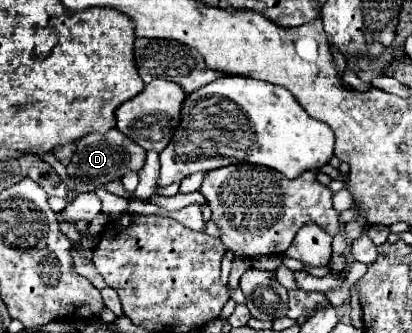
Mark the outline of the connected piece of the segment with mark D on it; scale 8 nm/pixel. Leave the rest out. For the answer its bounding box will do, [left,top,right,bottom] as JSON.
[66,127,146,185]

